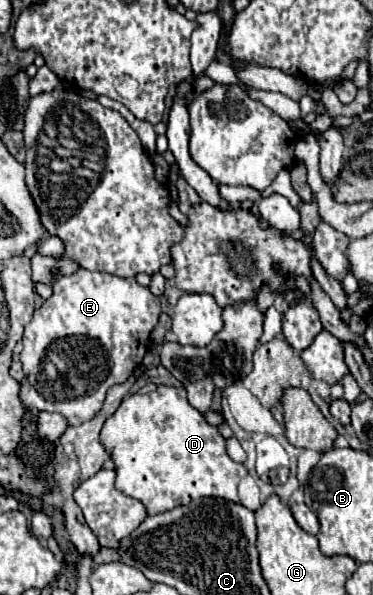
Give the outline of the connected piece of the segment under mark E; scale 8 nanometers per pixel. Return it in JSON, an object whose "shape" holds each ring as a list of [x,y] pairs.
{"shape":[[[78,269],[76,273],[54,281],[52,287],[54,293],[34,311],[32,321],[24,327],[20,361],[26,379],[22,381],[20,399],[30,409],[54,411],[64,415],[70,425],[78,425],[94,419],[104,405],[106,391],[116,383],[124,383],[142,363],[150,343],[150,331],[160,317],[160,299],[154,297],[148,287],[138,285],[136,279],[122,279],[86,269]]]}

